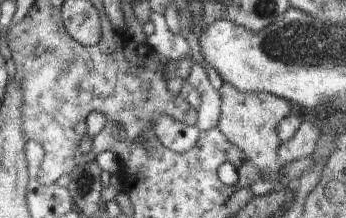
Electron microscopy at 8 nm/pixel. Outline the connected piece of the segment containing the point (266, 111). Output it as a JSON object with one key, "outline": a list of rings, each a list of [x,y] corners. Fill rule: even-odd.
{"outline":[[[223,82],[218,91],[221,96],[220,118],[218,129],[225,134],[234,146],[237,146],[253,162],[263,180],[269,182],[279,179],[282,162],[278,154],[280,139],[278,123],[292,113],[292,105],[282,97],[265,92],[245,93],[239,91],[229,82]]]}

